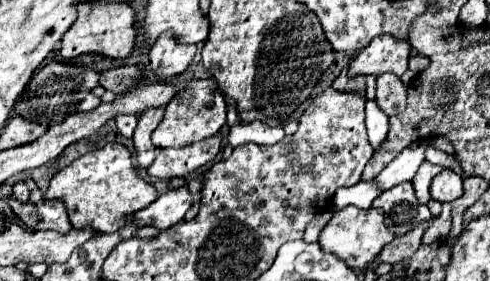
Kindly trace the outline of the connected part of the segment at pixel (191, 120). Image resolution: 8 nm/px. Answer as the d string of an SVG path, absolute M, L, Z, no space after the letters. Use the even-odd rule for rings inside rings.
M193 79L185 89L181 89L171 103L165 107L165 117L159 127L153 131L155 147L185 147L201 139L213 137L227 121L227 103L225 95L219 91L215 79Z

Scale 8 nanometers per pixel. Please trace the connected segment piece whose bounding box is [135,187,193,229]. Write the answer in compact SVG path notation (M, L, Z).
M181 187L177 191L159 195L157 201L153 201L147 209L139 211L135 217L137 221L143 221L145 227L153 225L157 229L169 229L183 219L183 215L191 205L193 197L189 193L189 187Z

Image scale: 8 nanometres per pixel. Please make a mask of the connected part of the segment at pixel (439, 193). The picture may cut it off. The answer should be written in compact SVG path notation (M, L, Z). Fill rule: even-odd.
M449 169L441 171L431 181L431 199L435 199L435 201L441 201L441 203L455 201L461 195L463 195L463 179Z

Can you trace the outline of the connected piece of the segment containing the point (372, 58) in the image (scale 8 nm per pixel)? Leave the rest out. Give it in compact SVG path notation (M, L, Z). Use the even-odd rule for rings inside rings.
M389 35L375 37L369 47L357 53L355 61L349 65L349 77L357 75L373 75L379 77L383 73L393 73L401 77L407 71L411 45L407 41L397 41Z

